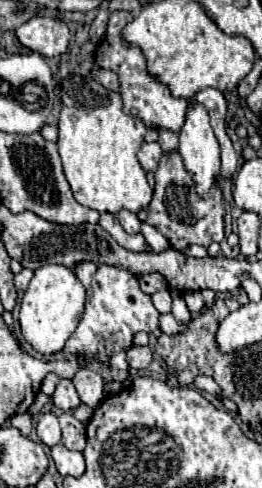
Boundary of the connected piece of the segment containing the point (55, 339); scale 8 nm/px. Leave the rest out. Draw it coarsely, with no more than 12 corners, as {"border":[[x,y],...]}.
{"border":[[63,264],[37,268],[21,300],[23,338],[61,352],[85,288]]}

